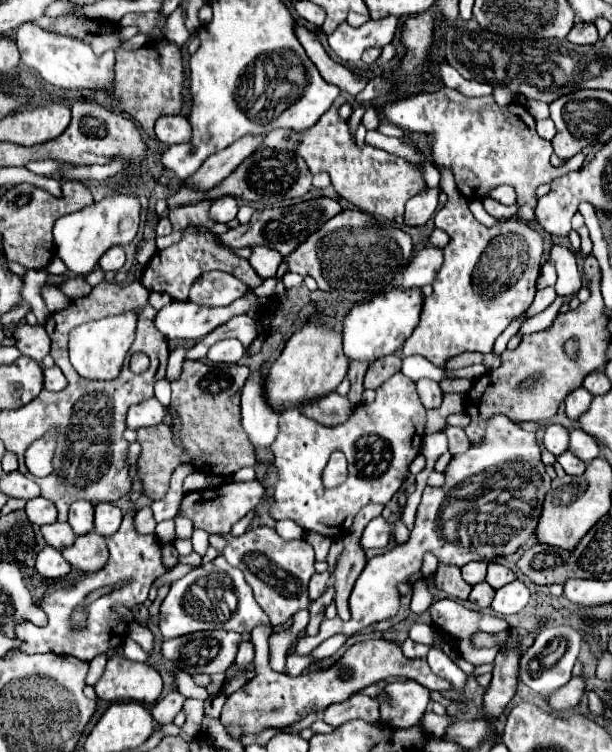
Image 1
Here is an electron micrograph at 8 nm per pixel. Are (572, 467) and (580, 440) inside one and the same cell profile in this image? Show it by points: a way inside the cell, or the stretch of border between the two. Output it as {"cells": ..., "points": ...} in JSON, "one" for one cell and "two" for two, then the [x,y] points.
{"cells":"two","points":[[569,450],[571,451],[571,453],[573,453],[573,455],[576,455],[579,459],[582,459],[587,464]]}

